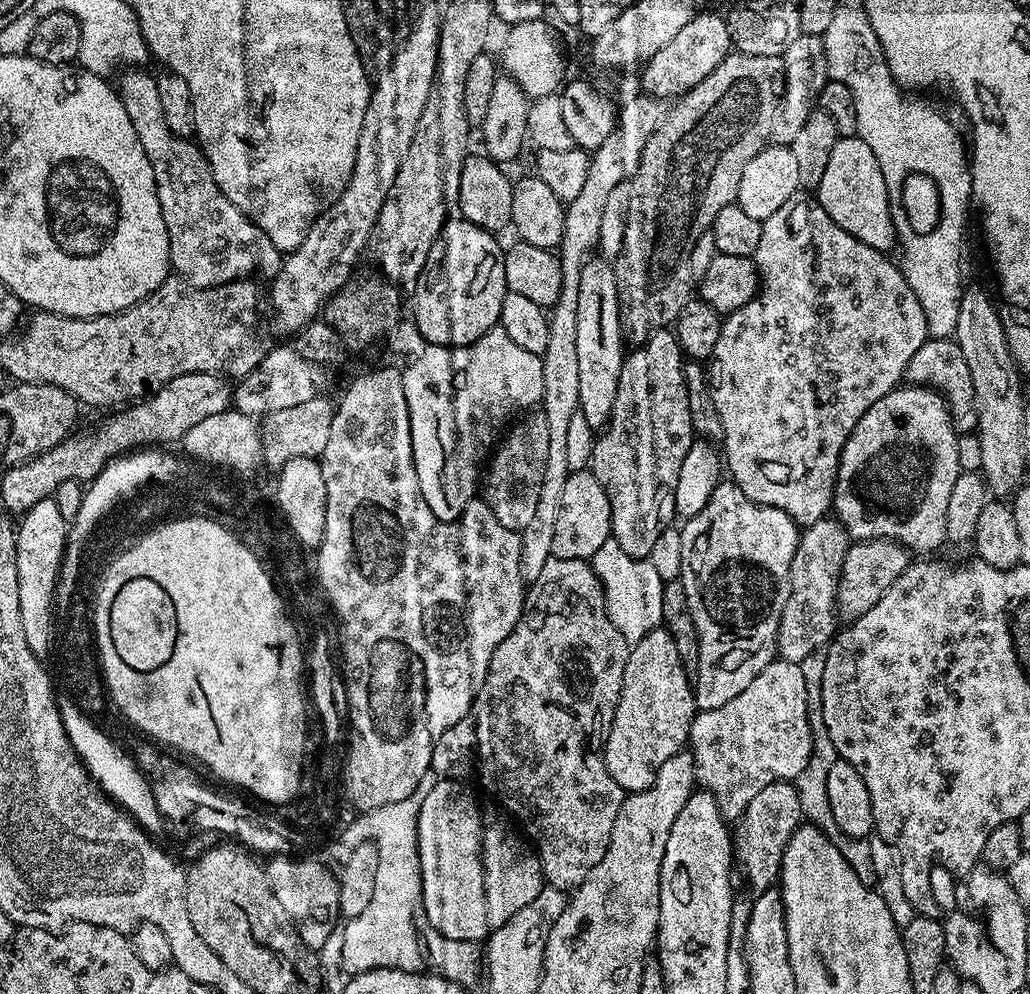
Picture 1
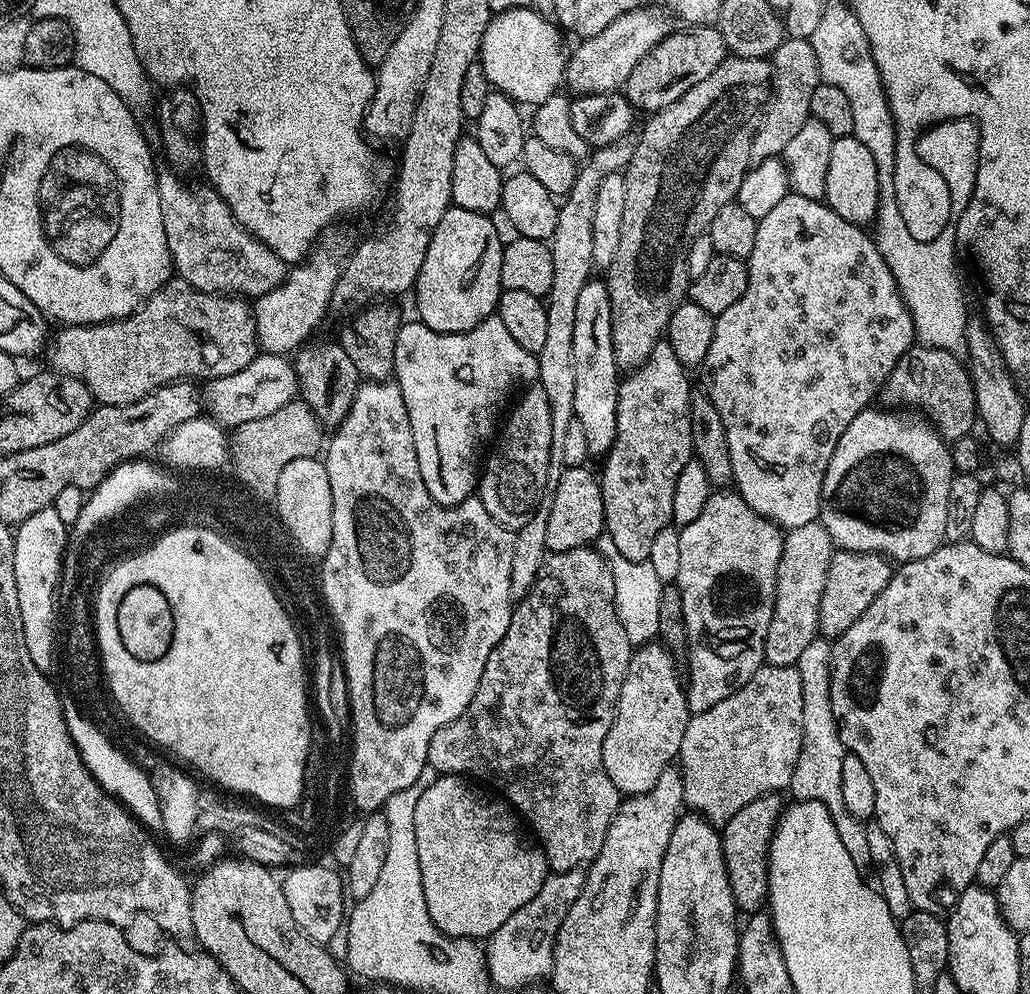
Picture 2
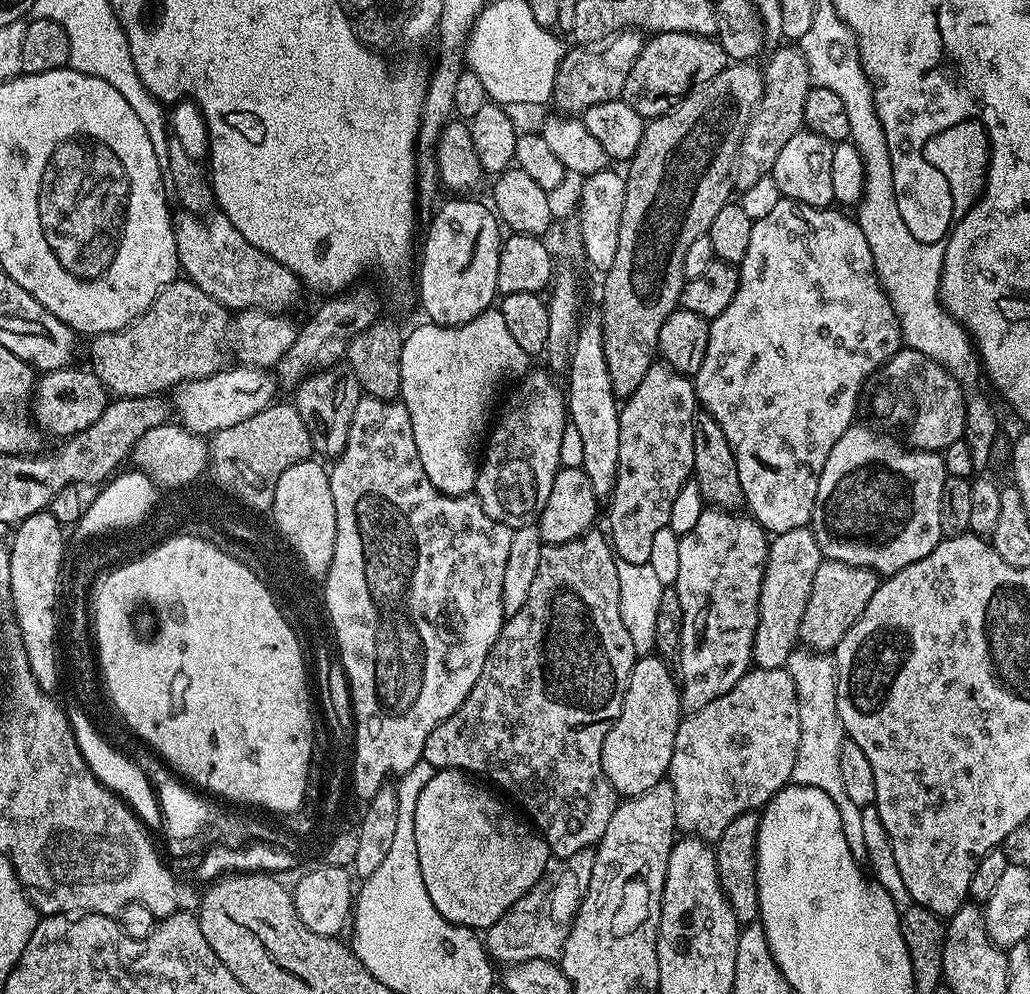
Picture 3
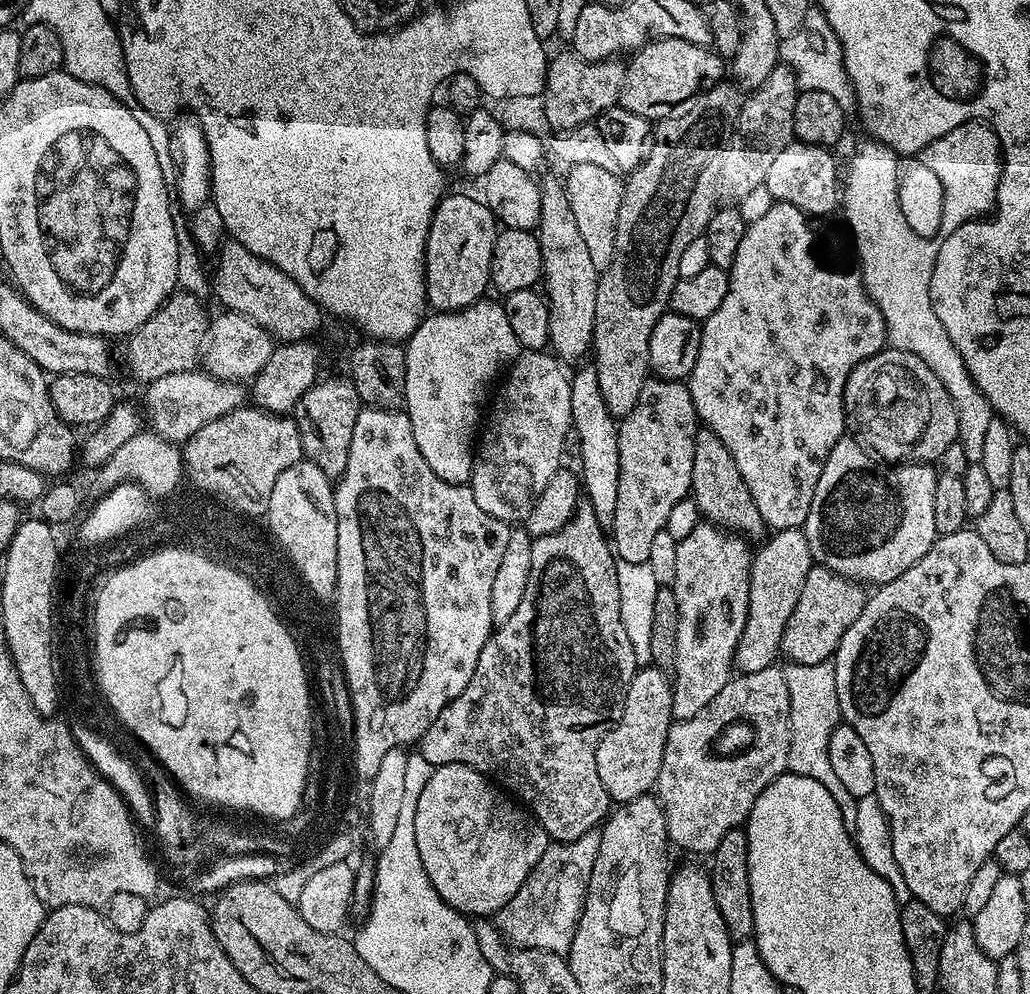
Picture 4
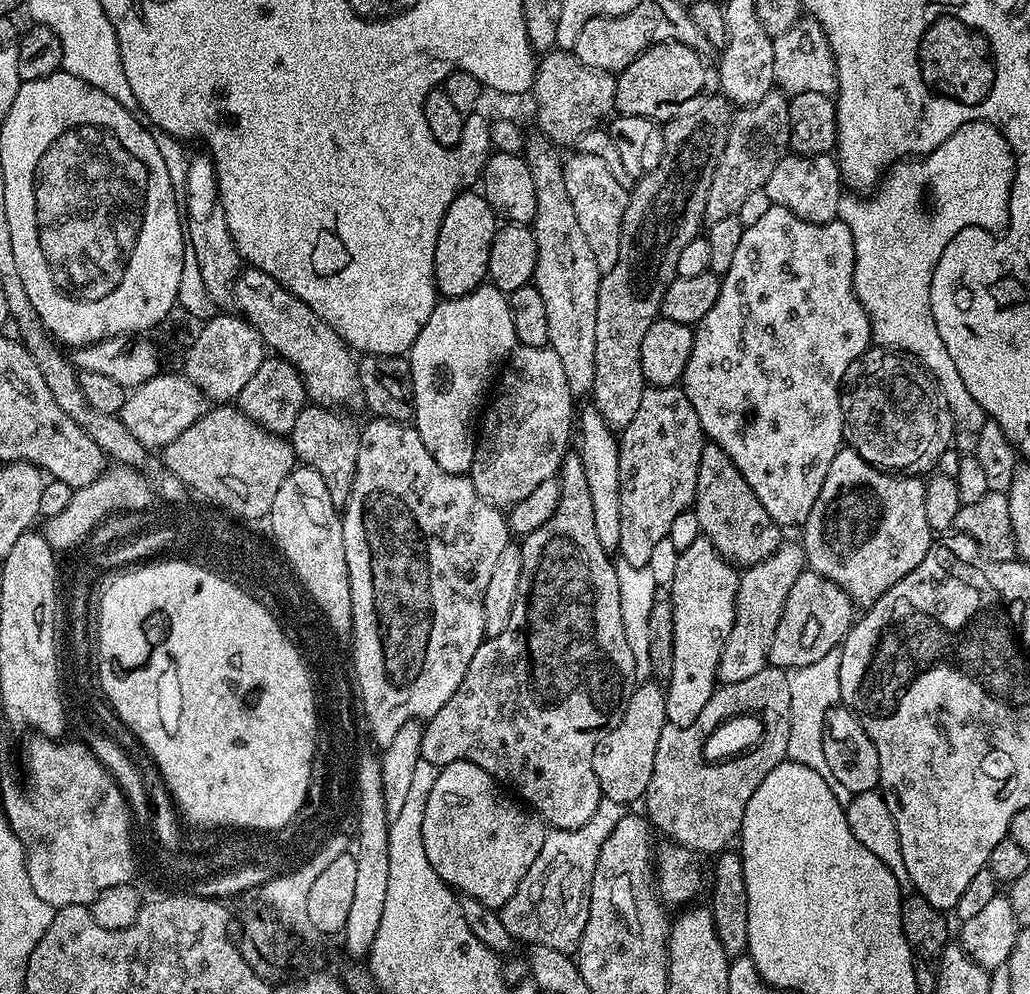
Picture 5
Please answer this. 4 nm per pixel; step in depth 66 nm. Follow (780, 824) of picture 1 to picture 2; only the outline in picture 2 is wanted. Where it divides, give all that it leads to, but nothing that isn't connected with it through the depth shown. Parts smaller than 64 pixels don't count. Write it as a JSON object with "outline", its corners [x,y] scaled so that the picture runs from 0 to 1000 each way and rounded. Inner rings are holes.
{"outline":[[[753,799],[732,803],[732,807],[720,811],[699,835],[706,886],[716,914],[722,920],[739,916],[746,903],[746,856],[750,853],[750,841],[759,820],[757,803]]]}

